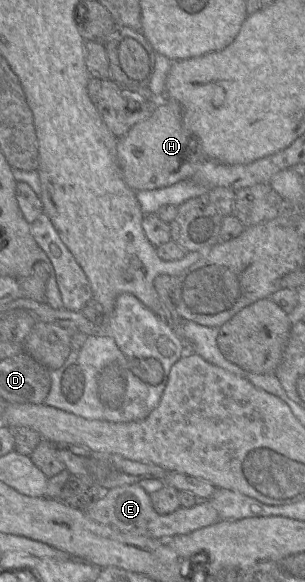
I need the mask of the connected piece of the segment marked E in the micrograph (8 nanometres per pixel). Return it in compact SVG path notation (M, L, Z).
M138 484L118 486L107 491L86 510L95 521L110 525L125 533L167 540L216 523L219 516L211 502L199 500L193 507L179 507L172 513L161 515L152 505L150 495Z

